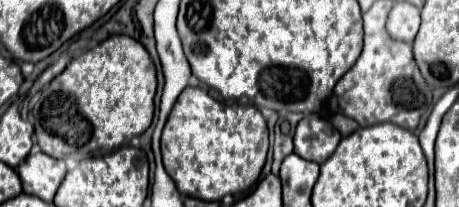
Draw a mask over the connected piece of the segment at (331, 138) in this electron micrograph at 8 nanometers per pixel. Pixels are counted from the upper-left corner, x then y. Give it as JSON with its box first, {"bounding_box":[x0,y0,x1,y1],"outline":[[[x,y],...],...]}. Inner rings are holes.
{"bounding_box":[294,114,340,164],"outline":[[[306,114],[296,126],[294,152],[304,160],[322,164],[330,158],[340,140],[340,132],[330,122],[318,114]]]}

